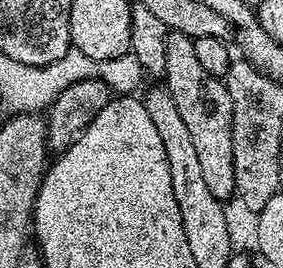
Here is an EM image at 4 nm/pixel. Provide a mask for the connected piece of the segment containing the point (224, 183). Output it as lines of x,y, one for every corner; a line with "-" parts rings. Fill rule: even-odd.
168,33
165,44
165,72
162,81
167,87
169,96
173,96
173,101
177,103
177,113
181,115
181,120
186,124
193,140
193,145
197,151
197,157
201,164
205,185
209,187
209,192
217,196
220,200
230,200
236,197
235,193
235,169
233,168
233,104
227,91
227,83
223,78
215,78
209,72
205,72
201,60
197,57
195,39
177,34

